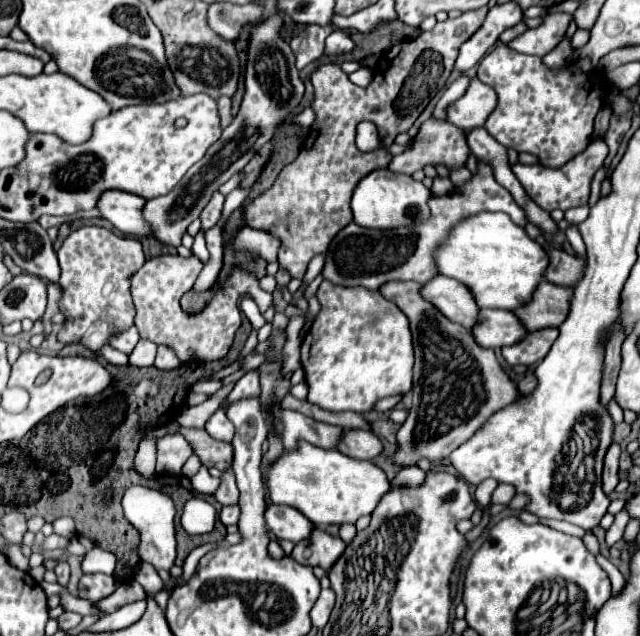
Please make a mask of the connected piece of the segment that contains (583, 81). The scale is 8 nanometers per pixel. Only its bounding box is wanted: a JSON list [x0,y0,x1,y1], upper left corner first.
[477,45,607,167]

